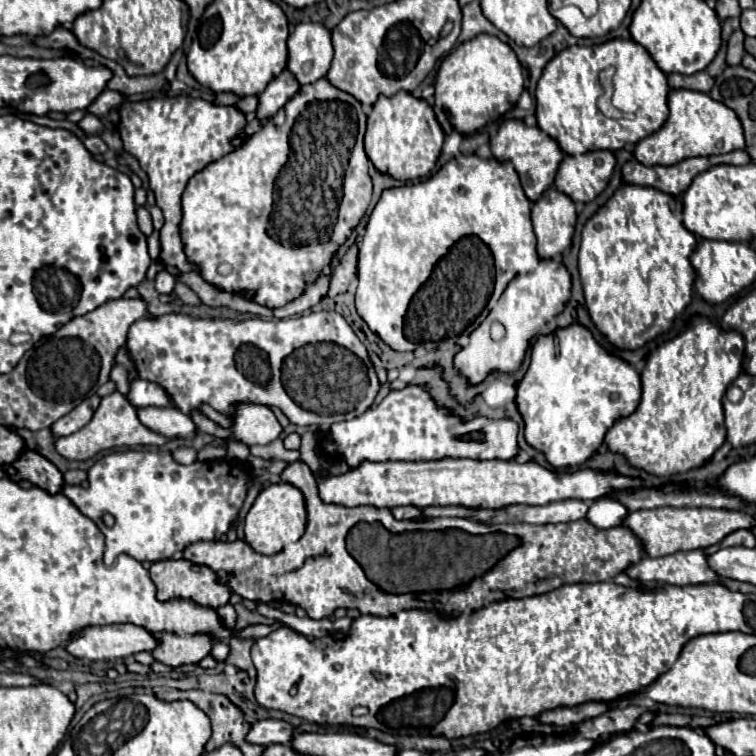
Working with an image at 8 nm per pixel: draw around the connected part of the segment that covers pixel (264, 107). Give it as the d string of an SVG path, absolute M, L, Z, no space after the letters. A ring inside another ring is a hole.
M283 70L275 80L269 82L265 92L259 94L257 118L265 120L275 116L299 92L299 88L301 84L297 82L297 78L289 70Z

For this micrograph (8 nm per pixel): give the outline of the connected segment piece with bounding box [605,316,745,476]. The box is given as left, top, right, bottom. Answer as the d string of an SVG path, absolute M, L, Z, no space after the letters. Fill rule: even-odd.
M693 316L679 336L665 342L653 350L647 358L647 364L641 372L643 396L637 410L625 418L619 418L609 432L605 442L611 452L623 454L635 468L643 468L655 476L671 476L685 472L689 468L703 466L715 450L725 442L725 414L723 414L723 396L729 384L743 372L743 354L745 340L735 330L723 330L705 316Z

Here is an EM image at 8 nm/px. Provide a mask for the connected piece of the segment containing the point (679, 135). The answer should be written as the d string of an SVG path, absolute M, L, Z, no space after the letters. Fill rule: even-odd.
M677 88L669 92L667 104L669 104L667 122L657 132L643 138L635 148L635 158L641 160L641 164L669 166L691 156L713 156L745 148L743 128L737 114L725 104L713 100L709 94Z

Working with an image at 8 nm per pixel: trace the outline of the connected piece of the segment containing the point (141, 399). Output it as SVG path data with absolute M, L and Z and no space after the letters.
M137 378L137 380L131 382L129 388L131 388L129 390L129 402L133 406L137 406L137 408L143 408L143 406L159 406L159 408L163 408L163 406L171 404L169 394L161 386L153 384L153 382Z

